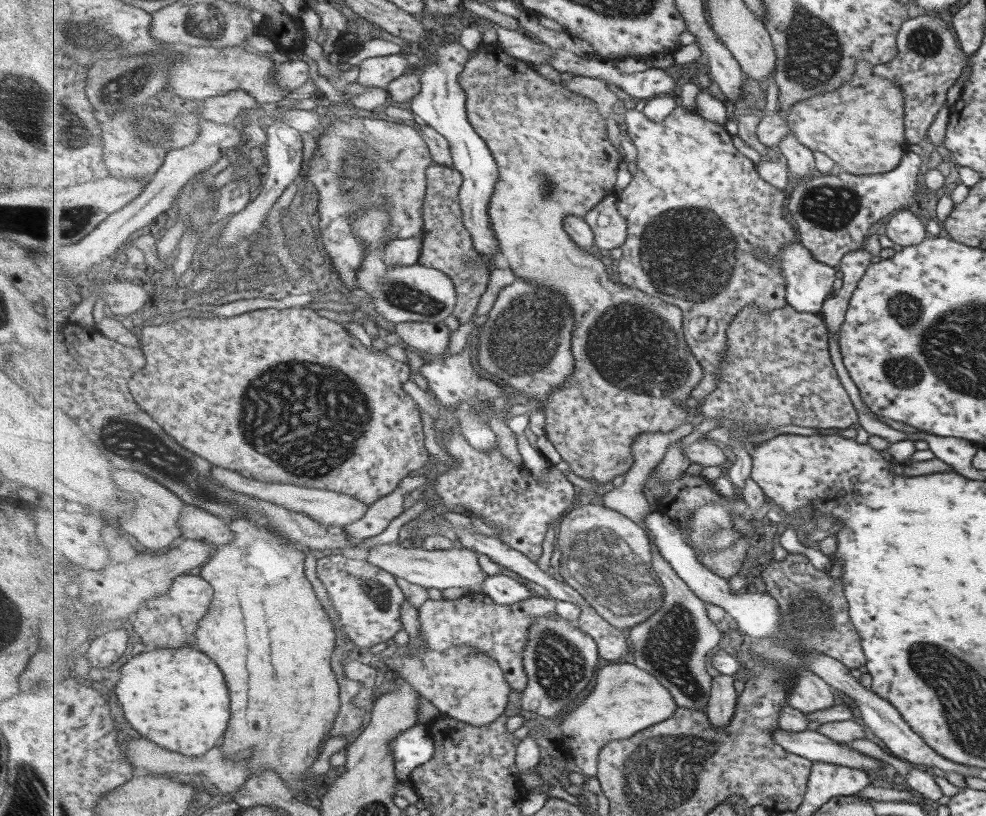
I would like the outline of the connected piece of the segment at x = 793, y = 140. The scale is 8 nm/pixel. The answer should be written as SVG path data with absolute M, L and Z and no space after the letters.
M791 133L779 144L781 158L788 162L791 178L807 180L815 174L814 155L808 146L805 146L797 135Z

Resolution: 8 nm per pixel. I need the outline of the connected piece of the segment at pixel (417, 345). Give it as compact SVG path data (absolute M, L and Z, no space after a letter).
M443 322L399 323L395 326L395 332L401 337L404 346L431 355L445 352L451 342L451 330Z

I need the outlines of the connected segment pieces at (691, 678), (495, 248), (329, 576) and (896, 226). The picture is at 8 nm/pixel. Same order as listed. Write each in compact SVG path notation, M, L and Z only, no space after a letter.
M650 535L650 543L655 550L655 570L667 588L667 594L663 606L646 623L627 631L634 663L667 686L674 693L679 707L707 712L714 687L714 680L709 677L707 654L725 642L725 629L707 616L707 603L695 594L694 589L666 561L659 546L655 545L653 535Z
M442 37L438 39L441 40L438 44L435 41L424 44L424 51L427 52L429 62L425 64L421 74L422 91L410 100L410 110L423 119L425 124L438 130L450 142L454 160L453 167L462 172L464 176L464 183L459 195L464 223L473 235L476 249L490 260L490 264L494 268L494 254L501 250L498 237L490 221L489 209L499 180L499 165L487 141L479 136L474 125L470 123L466 107L468 96L461 83L461 74L475 53L459 41L442 42Z
M340 552L328 553L323 558L317 560L317 577L328 588L330 601L334 609L339 613L339 620L343 624L344 631L349 636L351 645L359 647L370 647L381 642L391 640L397 632L404 629L402 621L402 608L406 602L403 590L399 588L395 575L371 565L364 560L349 559L341 555Z
M901 209L891 216L885 225L884 232L891 242L902 247L915 246L927 236L925 226L917 218L917 213L909 209Z

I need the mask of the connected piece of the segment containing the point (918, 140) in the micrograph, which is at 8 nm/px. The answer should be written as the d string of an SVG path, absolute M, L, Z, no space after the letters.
M925 11L900 24L896 32L894 59L874 66L874 75L892 80L903 95L902 125L907 145L922 144L930 122L944 106L946 90L966 66L968 60L957 46L956 36L941 19L939 11Z

